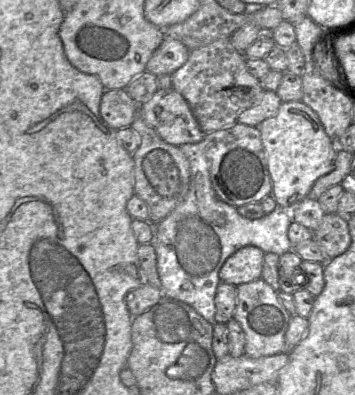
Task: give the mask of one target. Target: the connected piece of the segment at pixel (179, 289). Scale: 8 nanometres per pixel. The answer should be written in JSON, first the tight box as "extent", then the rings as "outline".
{"extent":[154,139,293,322],"outline":[[[206,139],[198,143],[186,143],[179,146],[190,165],[190,184],[184,200],[164,219],[154,225],[154,239],[157,271],[161,281],[162,296],[167,296],[187,303],[193,307],[208,322],[215,322],[215,295],[221,280],[219,272],[224,262],[237,250],[245,246],[255,246],[265,253],[283,255],[293,250],[288,238],[288,229],[292,223],[289,210],[277,207],[270,214],[260,219],[246,219],[238,212],[238,207],[224,202],[216,193],[211,181],[209,162],[206,156]]]}

